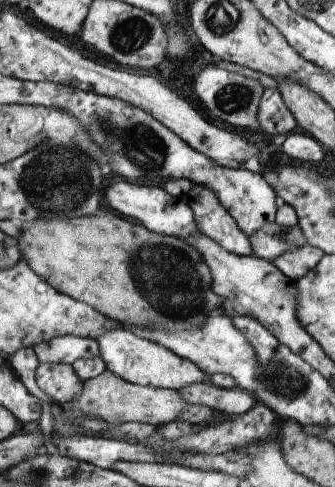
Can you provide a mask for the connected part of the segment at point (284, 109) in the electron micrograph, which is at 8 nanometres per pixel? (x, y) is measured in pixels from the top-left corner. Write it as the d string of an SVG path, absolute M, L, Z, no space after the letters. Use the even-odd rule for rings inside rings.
M276 88L264 90L259 110L260 128L271 136L293 132L297 121L295 114L288 107L283 94Z

